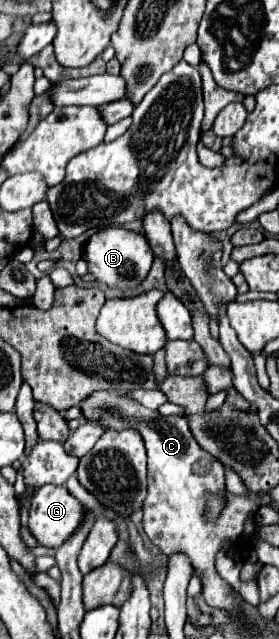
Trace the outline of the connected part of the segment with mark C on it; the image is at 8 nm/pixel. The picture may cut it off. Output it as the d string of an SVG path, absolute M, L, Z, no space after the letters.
M96 391L92 397L82 401L80 407L84 419L100 419L106 429L134 427L140 431L148 451L148 495L142 505L142 525L146 535L166 555L176 551L186 553L194 565L194 571L202 575L206 603L236 613L236 603L230 597L230 587L214 569L214 557L226 539L232 539L238 549L250 547L248 543L240 541L240 535L246 517L260 507L260 497L256 493L250 493L248 497L228 493L228 507L224 507L220 519L216 523L204 523L200 515L200 511L204 511L204 491L220 491L220 487L224 487L224 469L218 459L214 459L196 443L186 417L162 417L158 411L150 411L136 401L124 399L116 391Z

